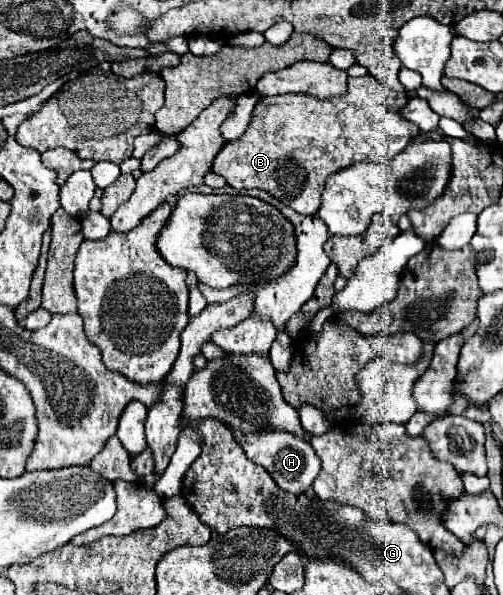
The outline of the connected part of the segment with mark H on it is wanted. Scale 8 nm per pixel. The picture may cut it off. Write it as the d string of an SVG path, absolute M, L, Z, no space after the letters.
M271 429L255 431L253 435L241 435L239 431L233 431L233 435L239 441L239 445L245 449L247 457L253 463L265 467L265 471L273 477L273 481L283 491L289 491L293 495L307 493L309 487L313 485L313 479L321 471L321 461L317 459L317 453L305 439L299 439L299 437L283 433L283 431L271 431Z

